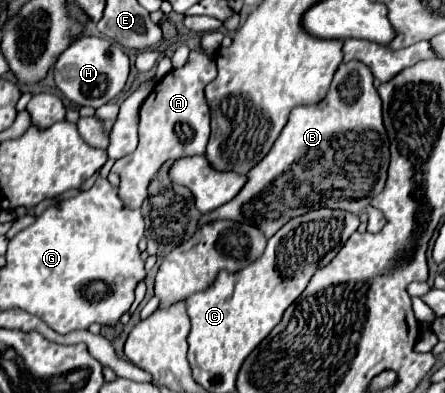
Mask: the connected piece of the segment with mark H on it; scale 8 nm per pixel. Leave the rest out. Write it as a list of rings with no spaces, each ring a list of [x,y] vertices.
[[[81,36],[59,56],[59,60],[53,66],[53,76],[57,88],[71,102],[79,106],[99,108],[111,102],[123,90],[129,76],[129,58],[117,44],[111,44],[105,38]]]

